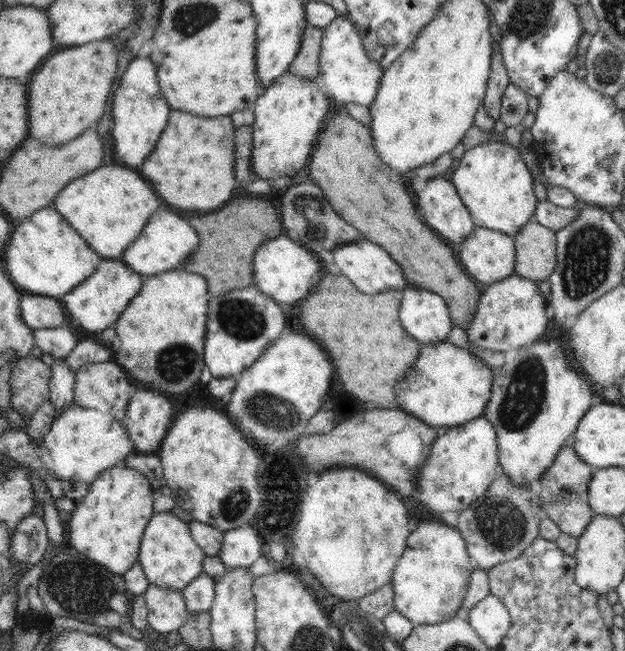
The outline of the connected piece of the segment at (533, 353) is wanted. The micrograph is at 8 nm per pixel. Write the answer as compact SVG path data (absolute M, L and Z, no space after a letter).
M553 338L546 342L534 342L514 351L501 368L494 368L494 384L484 418L492 424L496 431L498 462L503 474L518 486L530 486L536 482L552 466L560 449L568 444L570 436L576 430L580 419L592 407L592 398L597 388L588 382L586 375L580 373L568 360L565 350L566 340Z

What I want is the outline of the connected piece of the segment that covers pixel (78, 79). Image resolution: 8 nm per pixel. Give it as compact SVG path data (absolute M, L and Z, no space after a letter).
M106 39L90 41L64 52L48 56L26 84L28 88L28 134L48 146L60 146L80 136L86 128L94 128L104 114L106 100L118 72L118 50Z

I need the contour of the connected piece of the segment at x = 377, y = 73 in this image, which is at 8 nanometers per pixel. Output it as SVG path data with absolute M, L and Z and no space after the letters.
M338 15L323 28L319 54L319 75L328 88L328 95L338 102L354 102L369 106L377 93L380 77L384 72L380 64L370 58L364 50L362 39L354 23L346 16Z

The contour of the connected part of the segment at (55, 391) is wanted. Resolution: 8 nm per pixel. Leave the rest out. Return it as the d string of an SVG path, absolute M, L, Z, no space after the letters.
M56 360L55 364L51 366L49 401L58 413L62 413L72 406L74 386L75 372L72 372L66 360Z

